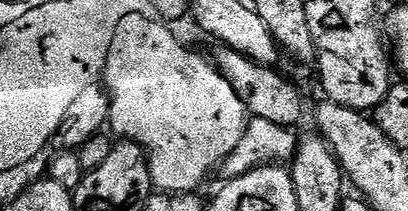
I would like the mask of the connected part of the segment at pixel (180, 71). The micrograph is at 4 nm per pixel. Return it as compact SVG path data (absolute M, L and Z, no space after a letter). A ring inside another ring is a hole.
M139 17L121 21L115 32L113 47L107 56L106 92L109 94L109 129L116 138L132 141L142 147L151 163L151 180L156 190L178 195L195 193L198 185L218 170L223 161L241 143L249 120L243 100L233 91L229 79L223 77L210 60L195 49L182 49L174 28L168 32L147 25Z

